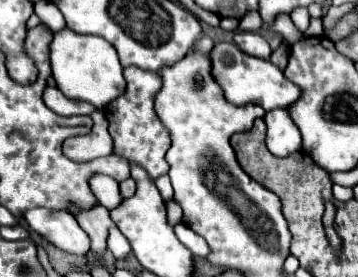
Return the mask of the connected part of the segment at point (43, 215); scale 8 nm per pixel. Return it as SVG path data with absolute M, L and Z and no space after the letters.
M28 209L24 219L42 237L46 237L58 249L64 249L74 255L86 255L90 251L90 237L82 231L72 213L60 209Z

